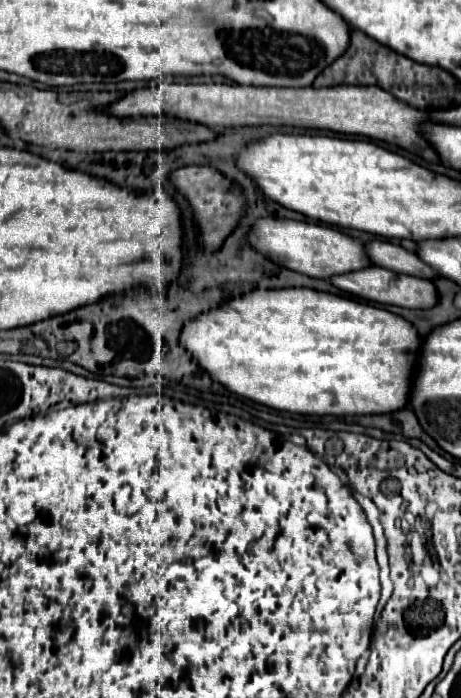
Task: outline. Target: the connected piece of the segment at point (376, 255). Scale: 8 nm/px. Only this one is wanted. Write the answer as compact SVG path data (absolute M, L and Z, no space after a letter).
M369 242L365 244L369 258L381 266L381 268L389 268L393 272L403 272L409 276L417 276L417 278L425 278L425 280L435 280L439 278L437 272L433 272L433 268L429 268L429 264L425 264L417 254L395 246L391 242Z

